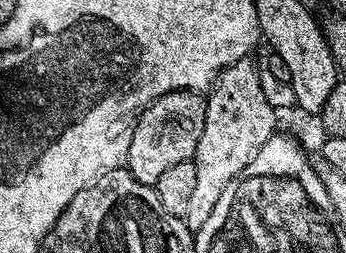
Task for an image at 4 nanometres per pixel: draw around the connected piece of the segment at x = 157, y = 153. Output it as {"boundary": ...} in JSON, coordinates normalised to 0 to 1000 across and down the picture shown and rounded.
{"boundary":[[[503,356],[439,403],[390,482],[361,668],[408,727],[445,735],[497,648],[555,636],[581,506],[592,506],[595,423],[590,375],[561,356]]]}

